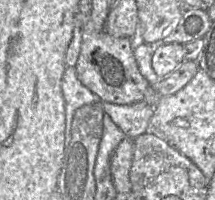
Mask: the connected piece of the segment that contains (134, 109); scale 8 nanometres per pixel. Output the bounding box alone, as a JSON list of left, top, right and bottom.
[102,102,155,140]

